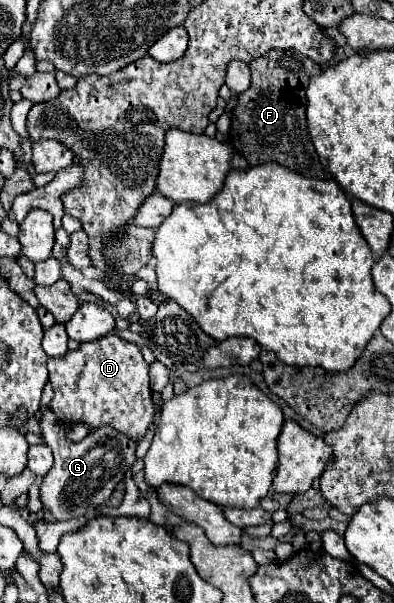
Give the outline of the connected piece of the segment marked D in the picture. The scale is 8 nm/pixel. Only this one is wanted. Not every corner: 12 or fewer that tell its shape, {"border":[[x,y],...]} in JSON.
{"border":[[112,333],[48,359],[60,423],[134,441],[154,415],[138,345]]}

